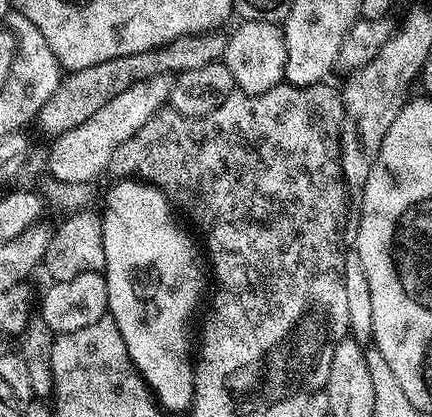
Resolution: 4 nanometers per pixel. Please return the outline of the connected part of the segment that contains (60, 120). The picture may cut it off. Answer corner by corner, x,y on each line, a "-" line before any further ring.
218,31
193,33
184,35
158,49
140,51
132,55
120,55
116,59
108,59
104,63
96,63
92,67
84,67
67,72
62,81
52,91
52,97
40,107
36,116
39,125
50,139
72,131
72,127
80,127
84,119
92,119
104,103
116,99
120,91
128,91
136,83
150,79
160,73
177,75
184,71
192,71
196,67
208,67
208,63
221,61
226,56
226,37

